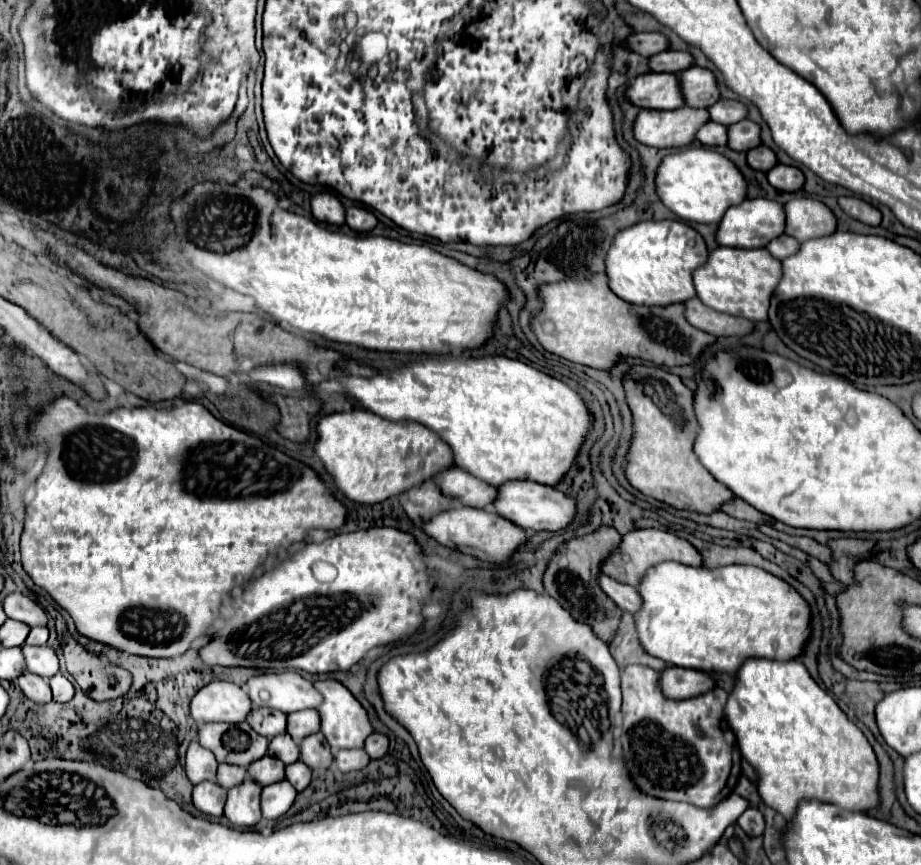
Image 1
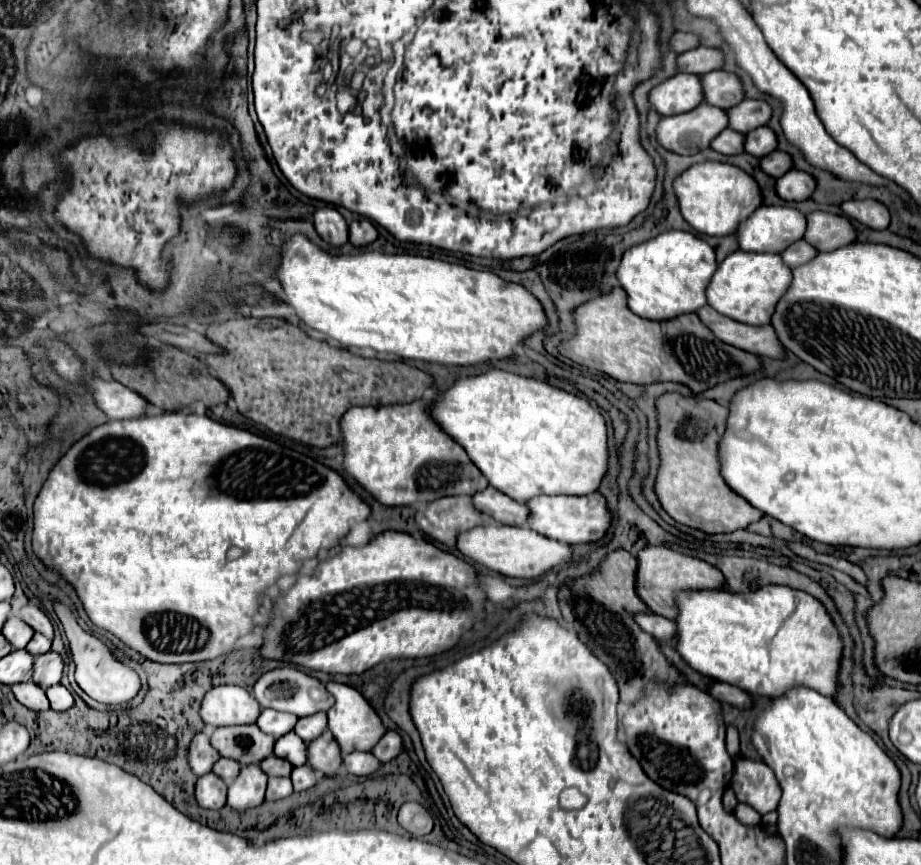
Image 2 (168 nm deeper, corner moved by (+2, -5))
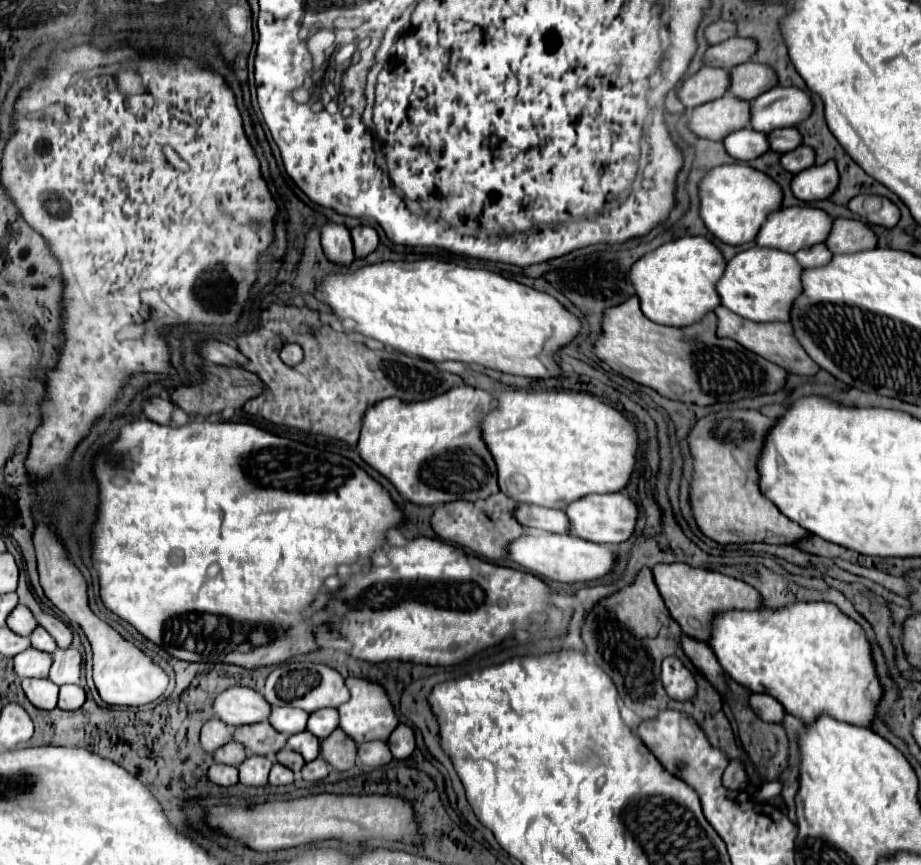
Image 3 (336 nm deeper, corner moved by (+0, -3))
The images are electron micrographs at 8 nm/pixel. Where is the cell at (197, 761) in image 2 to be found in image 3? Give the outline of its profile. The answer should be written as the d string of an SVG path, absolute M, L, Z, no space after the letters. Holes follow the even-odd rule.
M212 718L210 722L206 722L202 726L200 732L200 744L204 748L204 752L214 754L218 748L222 748L224 744L228 744L232 740L232 728L226 726L224 722Z

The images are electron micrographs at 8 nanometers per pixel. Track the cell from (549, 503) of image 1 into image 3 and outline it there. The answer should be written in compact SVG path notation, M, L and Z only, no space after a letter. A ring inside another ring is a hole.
M614 492L614 494L590 494L580 500L574 500L564 508L564 514L568 516L572 536L596 544L620 544L632 536L638 510L636 504L624 492Z

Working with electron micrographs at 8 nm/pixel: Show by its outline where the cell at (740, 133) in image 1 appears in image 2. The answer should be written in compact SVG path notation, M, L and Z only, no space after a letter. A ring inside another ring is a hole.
M760 126L746 134L746 152L752 156L762 158L762 156L774 152L776 148L778 148L778 138L776 138L774 130L768 126Z

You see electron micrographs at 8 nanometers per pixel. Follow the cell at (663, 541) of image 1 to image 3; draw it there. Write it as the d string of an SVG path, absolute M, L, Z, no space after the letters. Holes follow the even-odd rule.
M684 562L672 564L656 564L652 568L656 588L670 612L670 616L680 624L682 632L698 638L708 640L710 634L710 620L720 610L754 610L760 608L760 594L756 590L736 578L724 576L720 572L710 572L704 568L692 568Z

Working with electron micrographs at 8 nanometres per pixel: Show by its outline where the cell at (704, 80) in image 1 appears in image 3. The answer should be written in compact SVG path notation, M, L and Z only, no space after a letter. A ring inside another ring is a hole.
M754 62L734 66L728 74L730 74L728 92L736 98L752 100L776 86L776 74L772 72L772 68Z

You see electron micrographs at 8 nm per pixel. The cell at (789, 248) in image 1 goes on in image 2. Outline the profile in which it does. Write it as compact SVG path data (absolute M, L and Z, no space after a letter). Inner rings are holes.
M798 240L794 242L792 246L788 246L780 256L782 260L790 266L790 268L796 268L796 266L802 266L806 262L810 262L810 258L814 258L818 254L818 250L810 244L806 244L804 240Z

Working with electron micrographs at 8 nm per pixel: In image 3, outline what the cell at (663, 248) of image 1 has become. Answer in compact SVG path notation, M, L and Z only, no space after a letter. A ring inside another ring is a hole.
M684 236L658 246L654 252L642 256L630 270L630 280L640 298L640 308L646 318L656 324L688 326L700 320L706 312L720 304L716 282L724 272L724 258L720 250L704 236Z

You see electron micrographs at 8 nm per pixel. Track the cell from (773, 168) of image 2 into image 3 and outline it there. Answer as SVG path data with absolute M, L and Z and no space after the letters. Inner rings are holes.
M798 146L796 150L782 154L780 164L784 170L798 174L798 172L802 172L814 164L814 154L812 154L812 150L808 150L808 146Z

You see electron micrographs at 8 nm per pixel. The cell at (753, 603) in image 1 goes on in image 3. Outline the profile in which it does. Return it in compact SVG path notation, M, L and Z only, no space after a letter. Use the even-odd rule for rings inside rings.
M792 602L778 610L756 608L718 612L710 622L708 646L732 680L752 692L770 694L786 708L786 712L802 722L812 722L816 714L824 712L838 720L868 728L882 696L864 630L852 618L842 614L838 606L828 602Z

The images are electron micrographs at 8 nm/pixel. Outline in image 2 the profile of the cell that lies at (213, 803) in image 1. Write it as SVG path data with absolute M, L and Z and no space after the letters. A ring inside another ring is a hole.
M214 772L200 776L196 782L196 800L204 808L222 808L226 804L226 782Z

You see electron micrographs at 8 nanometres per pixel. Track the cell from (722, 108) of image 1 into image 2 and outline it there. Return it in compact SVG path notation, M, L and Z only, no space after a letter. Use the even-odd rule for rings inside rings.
M744 100L732 110L728 110L728 118L730 118L730 128L746 134L754 128L768 124L768 120L772 118L772 106L764 100Z

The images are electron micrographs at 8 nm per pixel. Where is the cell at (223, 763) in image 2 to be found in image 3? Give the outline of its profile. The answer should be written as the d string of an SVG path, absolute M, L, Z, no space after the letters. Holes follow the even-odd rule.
M228 742L228 746L222 746L214 754L214 762L226 764L226 766L240 766L244 758L246 758L246 750L236 742Z

